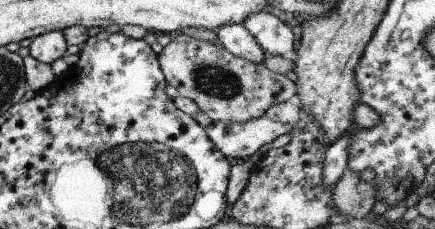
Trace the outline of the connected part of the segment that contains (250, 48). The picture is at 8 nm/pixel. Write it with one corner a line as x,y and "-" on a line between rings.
242,24
219,26
217,30
214,30
214,33
217,36
215,42
220,43
233,56
244,58
247,62
253,62
253,64
263,62
264,52

